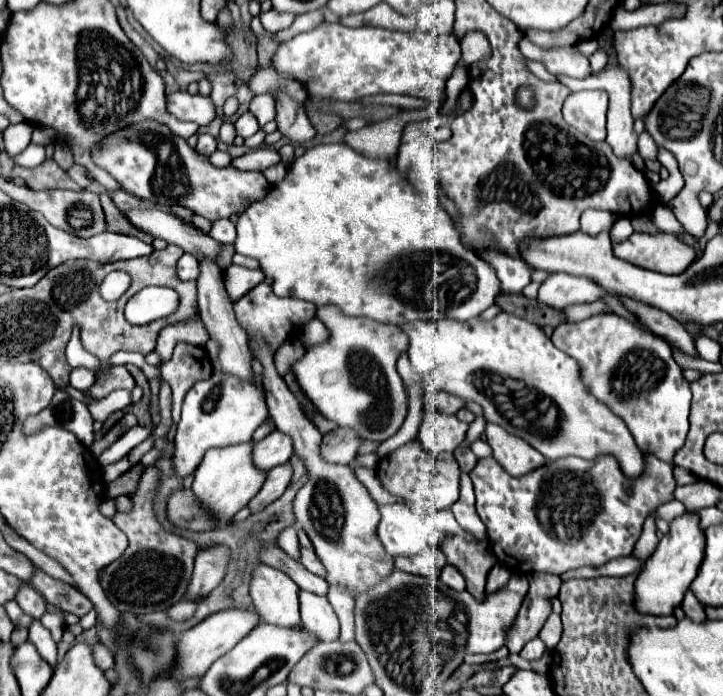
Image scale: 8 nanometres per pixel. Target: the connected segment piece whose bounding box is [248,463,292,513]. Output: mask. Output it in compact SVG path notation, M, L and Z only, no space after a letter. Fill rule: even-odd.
M284 463L284 465L278 465L278 467L274 467L274 469L270 469L266 483L264 483L262 489L258 491L258 495L248 503L250 511L252 511L252 513L258 513L258 511L262 511L266 505L270 505L270 503L276 501L278 497L282 497L282 493L284 493L286 487L290 485L290 479L292 479L292 465L290 465L290 463Z

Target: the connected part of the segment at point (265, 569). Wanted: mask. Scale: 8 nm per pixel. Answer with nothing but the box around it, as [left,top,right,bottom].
[250,563,300,627]

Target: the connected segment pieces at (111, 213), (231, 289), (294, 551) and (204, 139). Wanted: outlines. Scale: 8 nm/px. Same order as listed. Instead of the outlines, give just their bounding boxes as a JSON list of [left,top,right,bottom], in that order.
[[100,191,152,243],[224,265,264,303],[278,527,298,559],[196,135,216,157]]

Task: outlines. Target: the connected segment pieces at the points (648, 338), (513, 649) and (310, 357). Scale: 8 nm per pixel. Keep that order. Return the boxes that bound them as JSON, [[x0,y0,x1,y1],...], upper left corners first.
[[552,313,690,461],[508,573,562,653],[292,305,408,441]]

